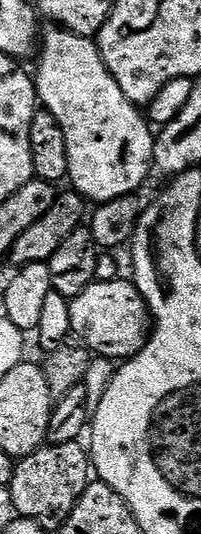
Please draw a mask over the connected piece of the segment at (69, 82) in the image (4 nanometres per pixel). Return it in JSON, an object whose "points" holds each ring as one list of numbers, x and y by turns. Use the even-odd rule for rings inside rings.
{"points":[[59,26,49,29,38,44,40,61,36,64,36,72,34,68,36,94,43,111,54,114,54,118,58,118,58,126,62,126,62,134,66,134,67,179,72,180,71,187,93,205,139,193,148,171,153,171,152,155,156,145,156,136,151,132,153,129,145,113,132,104,126,94,122,94,122,86,114,82,106,70,106,62,102,62,95,39,67,32]]}

